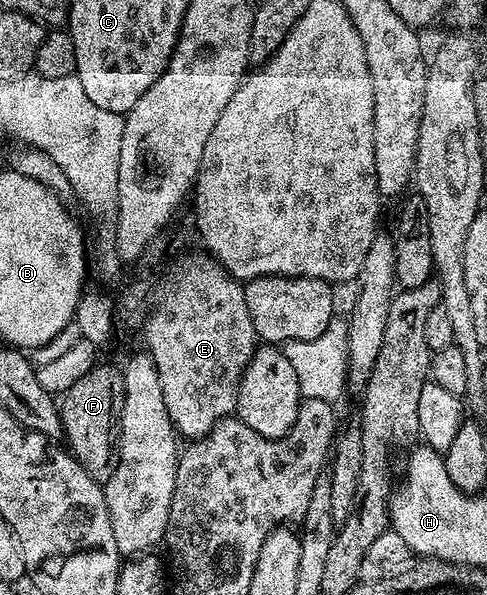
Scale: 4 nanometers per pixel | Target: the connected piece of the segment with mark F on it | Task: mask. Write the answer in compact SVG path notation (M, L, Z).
M94 366L91 371L84 373L72 389L64 392L60 399L60 414L62 416L62 429L65 442L70 442L68 446L69 454L78 460L79 465L90 474L96 482L105 484L112 477L112 473L118 464L118 448L116 446L116 432L120 427L122 417L122 406L124 405L124 377L119 368Z

